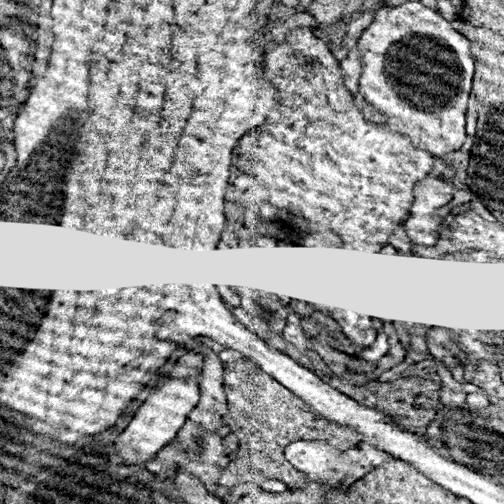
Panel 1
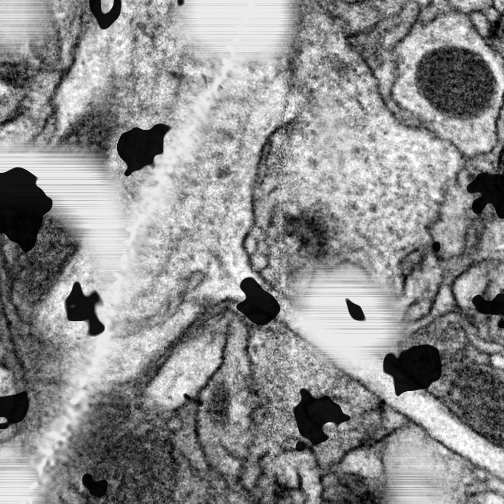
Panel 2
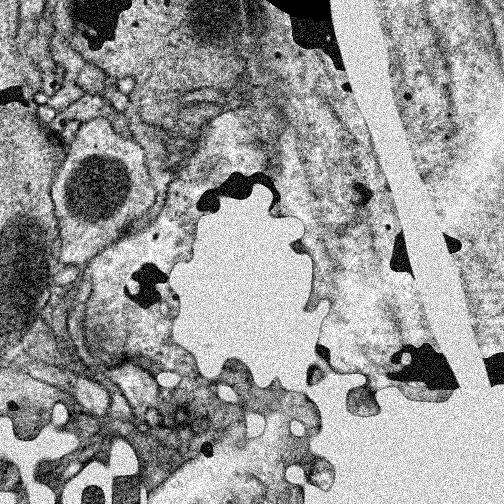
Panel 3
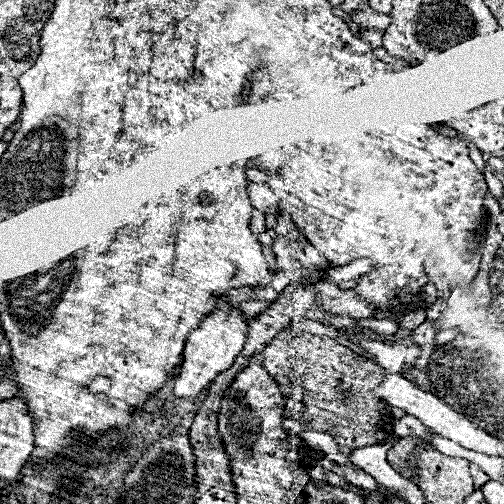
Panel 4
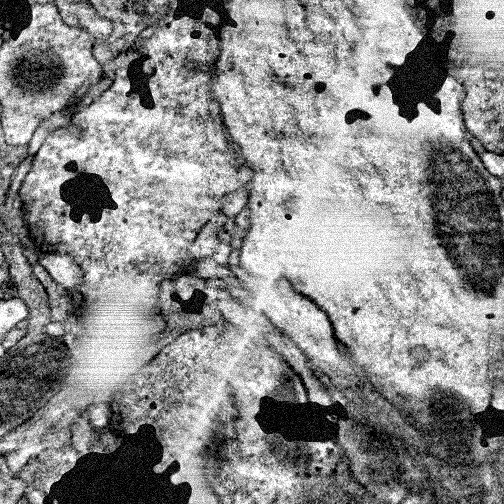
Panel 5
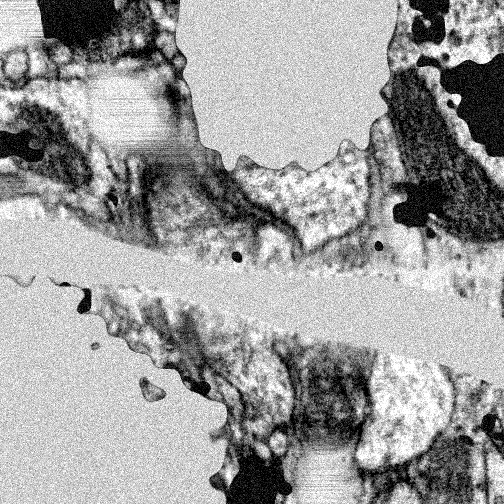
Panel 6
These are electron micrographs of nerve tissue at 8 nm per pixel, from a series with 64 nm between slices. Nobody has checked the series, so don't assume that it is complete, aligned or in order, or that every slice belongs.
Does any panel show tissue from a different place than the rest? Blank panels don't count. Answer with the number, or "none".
6

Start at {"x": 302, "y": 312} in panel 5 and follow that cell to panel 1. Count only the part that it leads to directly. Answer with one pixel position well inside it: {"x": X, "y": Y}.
{"x": 155, "y": 423}

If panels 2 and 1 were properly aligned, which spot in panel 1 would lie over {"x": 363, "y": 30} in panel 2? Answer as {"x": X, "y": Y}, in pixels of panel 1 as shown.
{"x": 328, "y": 21}

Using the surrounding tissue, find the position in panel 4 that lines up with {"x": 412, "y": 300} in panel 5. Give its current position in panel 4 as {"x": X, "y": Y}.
{"x": 102, "y": 329}

